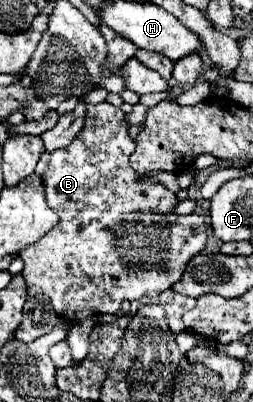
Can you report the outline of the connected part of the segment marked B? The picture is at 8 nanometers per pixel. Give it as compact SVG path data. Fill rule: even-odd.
M100 102L96 106L88 106L86 108L84 128L78 132L74 142L68 148L62 148L62 150L56 150L56 152L50 154L50 162L48 162L48 168L46 168L46 174L44 174L42 182L44 182L44 190L46 190L46 202L48 202L48 206L54 212L58 212L60 222L46 236L42 236L36 244L24 248L20 252L20 258L24 260L22 276L26 280L28 296L46 294L50 298L50 304L52 304L52 308L54 308L54 312L58 314L60 320L78 322L78 320L84 320L84 318L90 318L90 316L96 316L96 314L104 314L104 312L116 314L124 300L132 302L132 300L140 300L144 296L158 296L164 290L172 288L172 284L176 284L182 278L182 272L186 270L186 264L194 256L198 256L198 254L202 254L206 250L206 240L208 240L208 222L206 222L206 218L202 214L196 214L196 212L190 214L190 216L174 214L174 208L180 202L176 192L170 192L166 186L162 186L154 178L142 178L140 174L134 172L134 168L130 168L128 158L134 152L134 140L128 136L128 128L130 126L126 124L126 112L122 112L120 108L116 108L116 106L108 104L108 102Z

